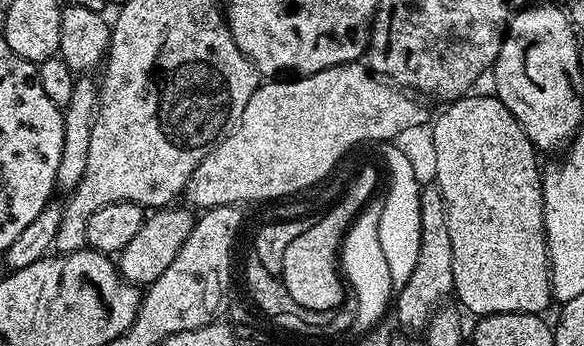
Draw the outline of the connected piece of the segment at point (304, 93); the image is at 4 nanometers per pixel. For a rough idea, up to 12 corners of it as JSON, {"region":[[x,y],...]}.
{"region":[[360,61],[261,82],[182,192],[299,196],[351,147],[427,124]]}

